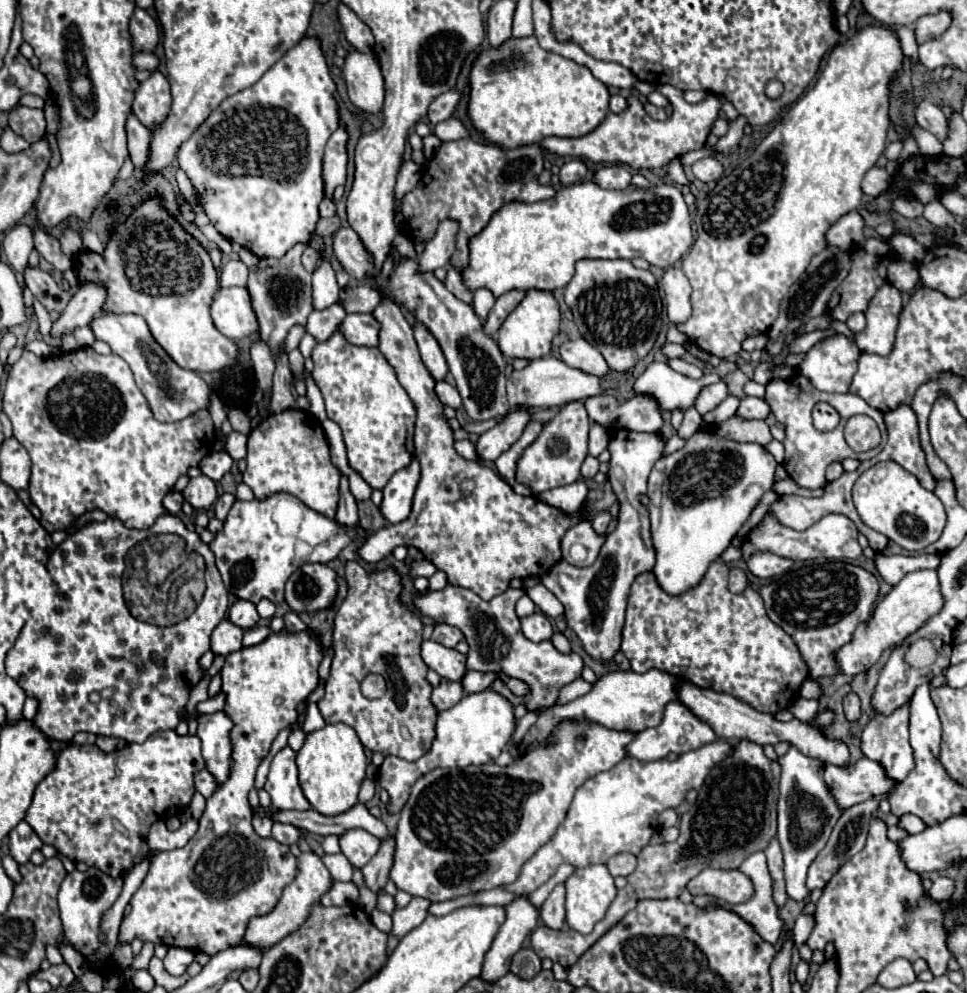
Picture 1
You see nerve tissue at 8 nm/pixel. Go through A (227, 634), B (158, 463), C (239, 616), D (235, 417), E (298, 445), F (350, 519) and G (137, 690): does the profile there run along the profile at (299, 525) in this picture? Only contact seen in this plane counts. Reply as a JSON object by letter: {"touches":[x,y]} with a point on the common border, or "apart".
{"A":"apart","B":"apart","C":{"touches":[246,600]},"D":"apart","E":{"touches":[298,499]},"F":{"touches":[344,526]},"G":{"touches":[219,571]}}

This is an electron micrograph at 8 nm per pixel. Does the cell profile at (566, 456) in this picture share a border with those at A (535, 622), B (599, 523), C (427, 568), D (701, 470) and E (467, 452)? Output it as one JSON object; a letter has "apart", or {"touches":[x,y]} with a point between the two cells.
{"A":"apart","B":"apart","C":"apart","D":"apart","E":"apart"}

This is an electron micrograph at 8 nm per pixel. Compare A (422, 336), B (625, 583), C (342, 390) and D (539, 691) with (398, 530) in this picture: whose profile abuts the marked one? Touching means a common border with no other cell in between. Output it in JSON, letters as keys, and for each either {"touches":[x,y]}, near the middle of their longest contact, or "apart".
{"A":{"touches":[420,354]},"B":{"touches":[551,567]},"C":{"touches":[406,393]},"D":{"touches":[476,593]}}

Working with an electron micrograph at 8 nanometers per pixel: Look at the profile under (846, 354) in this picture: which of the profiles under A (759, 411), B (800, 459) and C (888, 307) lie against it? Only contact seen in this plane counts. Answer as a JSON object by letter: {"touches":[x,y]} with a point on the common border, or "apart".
{"A":"apart","B":{"touches":[816,387]},"C":{"touches":[857,346]}}

